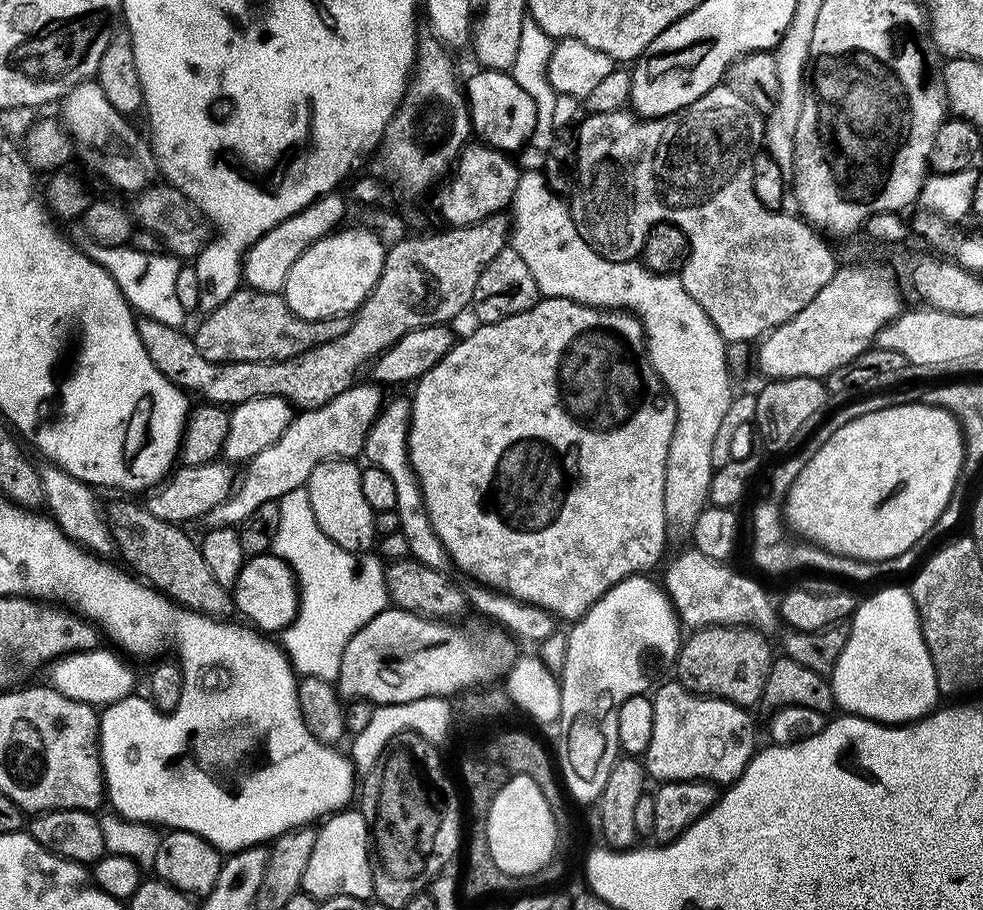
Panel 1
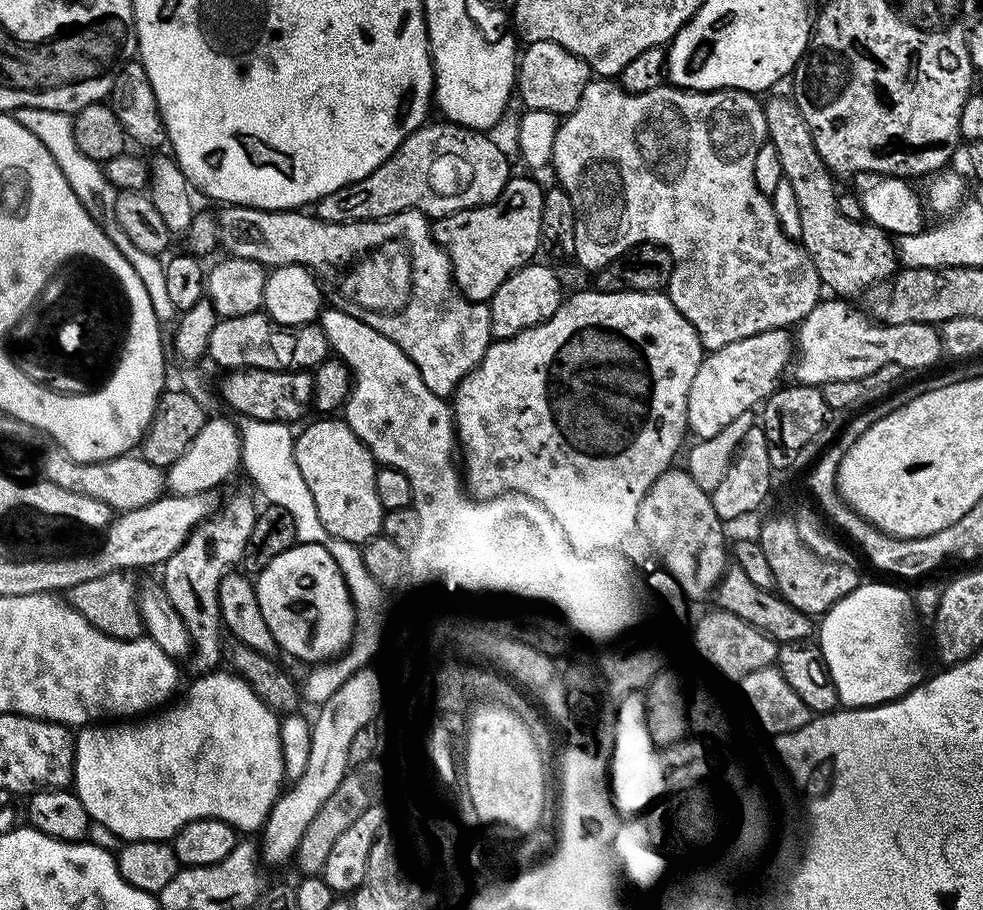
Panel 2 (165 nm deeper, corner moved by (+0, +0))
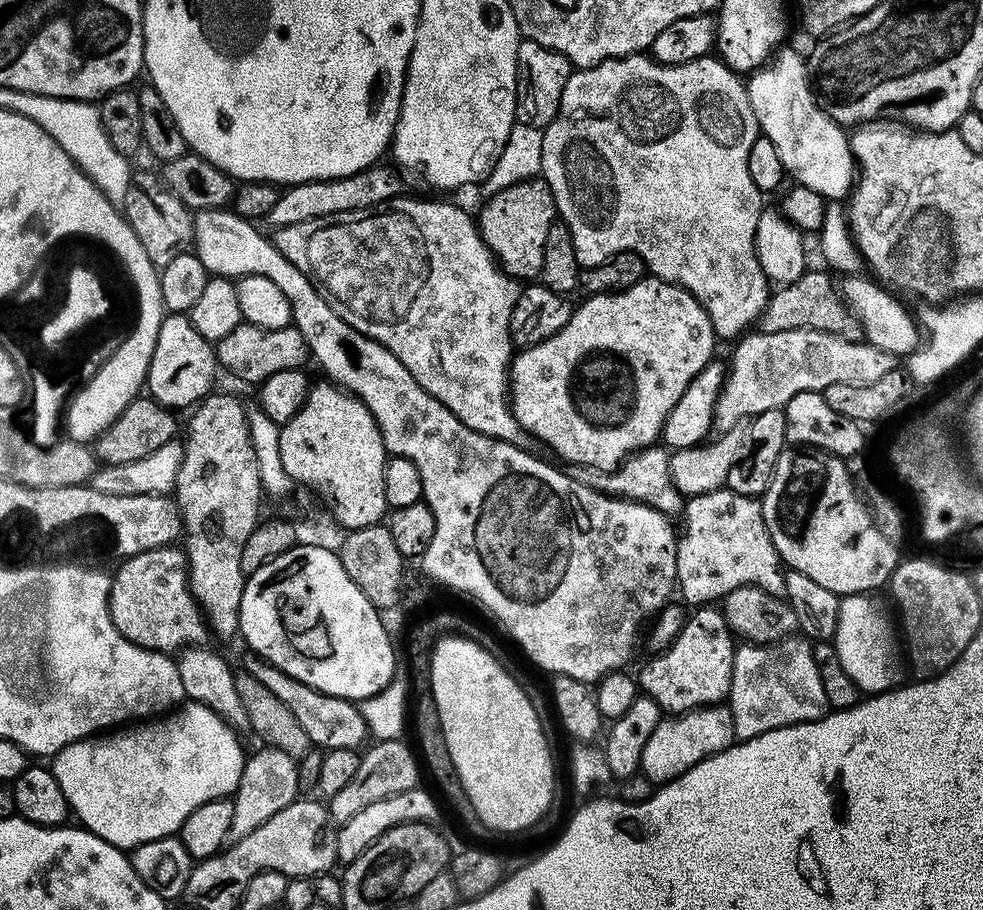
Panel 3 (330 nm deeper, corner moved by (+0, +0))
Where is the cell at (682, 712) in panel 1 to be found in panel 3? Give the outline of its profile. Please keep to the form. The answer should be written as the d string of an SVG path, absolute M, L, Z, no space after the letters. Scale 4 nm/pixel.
M693 607L687 613L685 622L672 643L663 650L657 651L657 656L641 672L638 672L639 691L645 696L654 698L654 702L658 702L661 713L664 714L692 712L695 708L725 703L732 685L732 671L737 649L737 645L732 644L732 640L734 641L734 633L729 630L723 611L719 607Z

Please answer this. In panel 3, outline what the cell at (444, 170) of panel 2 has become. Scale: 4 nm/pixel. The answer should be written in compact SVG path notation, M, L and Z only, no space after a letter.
M380 167L363 168L358 174L343 176L341 180L311 180L285 187L279 193L273 209L267 214L267 223L272 223L273 229L294 226L294 222L306 222L310 218L333 216L350 210L366 210L392 199L393 196L401 195L399 178L390 169Z

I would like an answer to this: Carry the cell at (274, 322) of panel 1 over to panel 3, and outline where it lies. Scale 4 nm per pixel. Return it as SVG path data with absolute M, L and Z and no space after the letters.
M241 322L238 326L234 326L234 330L230 330L230 334L226 334L226 338L215 341L216 363L221 369L224 368L232 376L237 376L240 380L252 386L260 385L263 380L270 378L270 374L278 374L282 370L294 370L295 368L303 369L304 363L309 363L310 353L306 346L306 338L294 326L286 328L263 328L262 326L254 326L247 322Z

